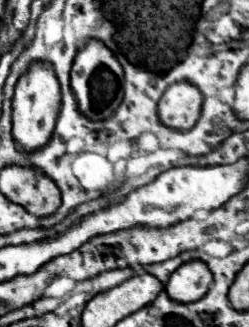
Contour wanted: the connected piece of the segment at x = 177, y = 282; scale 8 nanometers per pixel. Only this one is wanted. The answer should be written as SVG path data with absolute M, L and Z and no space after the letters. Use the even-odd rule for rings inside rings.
M190 260L170 276L166 292L178 302L196 302L208 292L212 280L212 272L202 260Z

